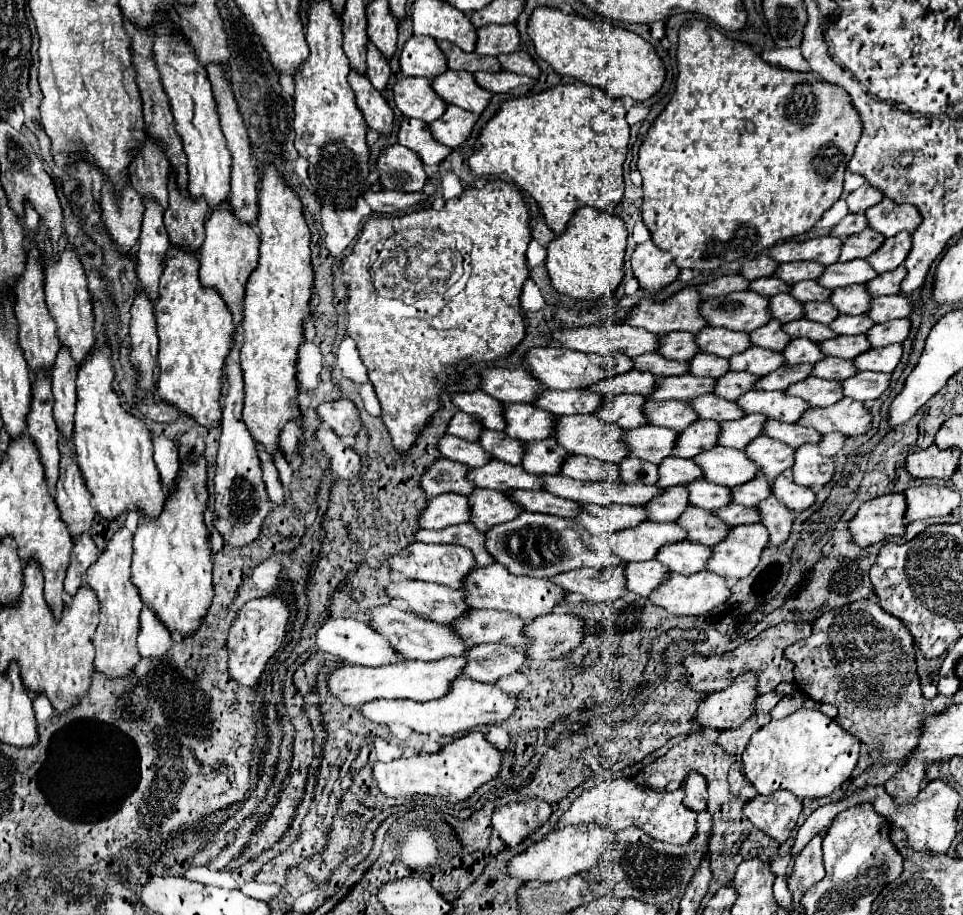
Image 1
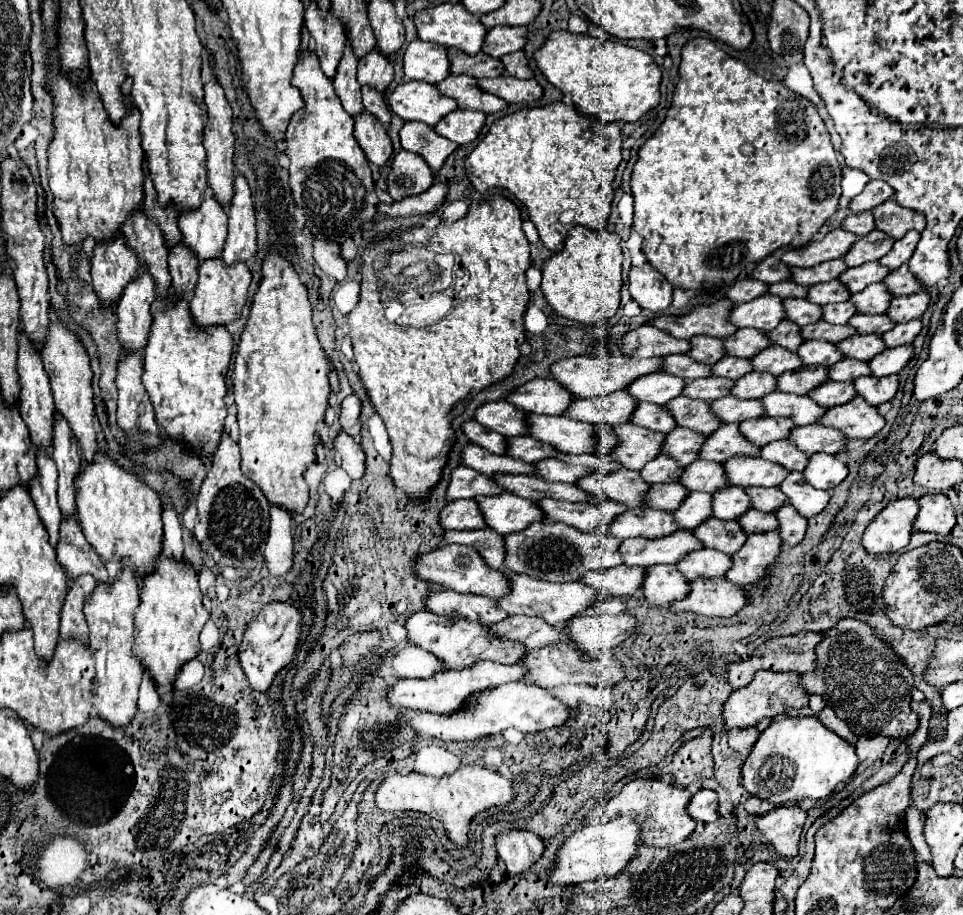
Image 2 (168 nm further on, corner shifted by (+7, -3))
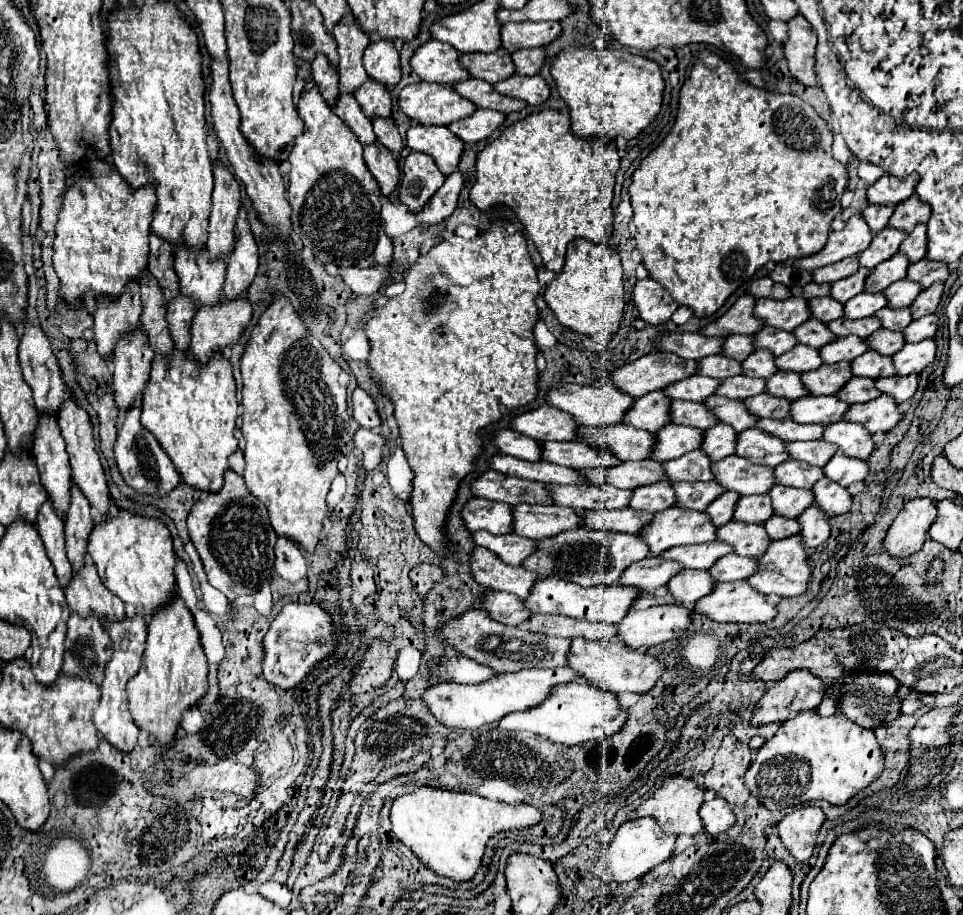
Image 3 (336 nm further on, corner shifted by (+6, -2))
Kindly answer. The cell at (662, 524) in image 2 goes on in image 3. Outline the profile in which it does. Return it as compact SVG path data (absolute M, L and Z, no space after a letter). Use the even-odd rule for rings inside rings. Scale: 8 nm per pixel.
M671 507L657 513L639 537L645 539L653 555L661 555L669 547L717 541L717 527L707 513Z

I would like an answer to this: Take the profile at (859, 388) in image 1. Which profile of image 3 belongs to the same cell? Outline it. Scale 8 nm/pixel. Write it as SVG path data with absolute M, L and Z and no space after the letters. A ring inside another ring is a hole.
M913 373L913 375L907 375L907 377L885 377L885 379L877 379L877 389L895 397L897 403L903 403L903 401L909 401L915 391L917 391L917 381L919 377Z

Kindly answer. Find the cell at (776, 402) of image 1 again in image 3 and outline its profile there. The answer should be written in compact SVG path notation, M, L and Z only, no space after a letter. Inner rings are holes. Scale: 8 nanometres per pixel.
M807 395L803 399L797 399L791 403L791 419L797 423L837 423L843 419L845 409L849 409L849 403L835 399L835 395L829 397L813 397Z

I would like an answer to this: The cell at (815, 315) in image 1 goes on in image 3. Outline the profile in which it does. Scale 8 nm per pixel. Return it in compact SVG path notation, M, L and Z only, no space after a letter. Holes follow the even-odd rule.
M861 293L845 303L845 319L863 319L875 315L879 309L887 307L883 293Z

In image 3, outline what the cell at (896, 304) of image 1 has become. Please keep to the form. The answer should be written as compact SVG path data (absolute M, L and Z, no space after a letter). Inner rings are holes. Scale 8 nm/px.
M933 283L929 289L925 289L917 299L915 303L911 305L911 311L913 311L913 319L921 319L925 315L931 315L937 311L937 305L941 301L941 295L943 295L943 283Z

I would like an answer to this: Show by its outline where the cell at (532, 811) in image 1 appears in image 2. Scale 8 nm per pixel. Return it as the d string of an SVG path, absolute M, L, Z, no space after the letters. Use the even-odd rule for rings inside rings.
M504 830L496 834L498 858L506 864L508 874L520 874L530 868L544 852L544 840L530 830Z

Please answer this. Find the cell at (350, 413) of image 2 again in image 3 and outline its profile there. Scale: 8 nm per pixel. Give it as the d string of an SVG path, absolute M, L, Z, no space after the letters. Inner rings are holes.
M359 387L353 391L353 419L361 427L367 427L371 431L377 431L381 427L381 417L377 413L377 405L373 397Z

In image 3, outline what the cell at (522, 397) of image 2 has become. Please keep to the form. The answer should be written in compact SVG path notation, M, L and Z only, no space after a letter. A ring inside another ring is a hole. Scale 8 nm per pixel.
M567 383L565 387L553 387L549 391L547 397L551 407L557 407L561 411L567 411L575 417L575 421L579 421L581 425L589 425L589 427L605 427L605 425L615 425L615 423L623 423L625 413L629 411L629 407L635 403L635 397L625 395L623 391L619 391L617 387L609 387L609 385L597 385L597 387L583 387L583 385L573 385Z

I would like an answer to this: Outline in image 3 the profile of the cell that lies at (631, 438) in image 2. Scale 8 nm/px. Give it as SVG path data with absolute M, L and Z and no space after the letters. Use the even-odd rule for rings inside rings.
M667 425L661 431L657 431L657 445L653 449L651 459L663 463L669 459L677 459L693 449L699 449L703 433L705 431L701 431L697 427Z

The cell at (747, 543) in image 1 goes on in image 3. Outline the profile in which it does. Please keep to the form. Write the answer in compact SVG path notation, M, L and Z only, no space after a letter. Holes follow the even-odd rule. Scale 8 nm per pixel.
M799 535L791 539L781 539L781 541L771 541L767 553L759 559L761 571L753 577L749 577L749 583L759 591L759 593L773 593L779 597L799 597L809 589L811 581L811 565L809 565L809 555L805 551L803 539Z

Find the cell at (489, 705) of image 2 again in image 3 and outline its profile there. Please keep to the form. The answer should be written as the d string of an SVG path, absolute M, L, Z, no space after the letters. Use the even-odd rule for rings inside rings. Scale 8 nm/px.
M569 683L569 685L557 685L551 691L549 699L545 699L541 705L523 713L511 713L503 717L499 727L505 731L535 733L543 739L557 741L563 745L583 745L587 741L609 739L609 735L621 731L625 719L627 711L619 705L615 693L605 691L603 687L591 687L589 683Z

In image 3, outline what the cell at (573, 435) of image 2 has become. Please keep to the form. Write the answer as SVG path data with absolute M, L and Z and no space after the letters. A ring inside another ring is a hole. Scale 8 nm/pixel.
M611 425L603 429L595 427L585 427L585 433L581 433L581 441L589 445L605 443L613 455L617 455L619 461L639 461L639 459L649 459L653 451L653 435L643 429L635 429L633 425Z

